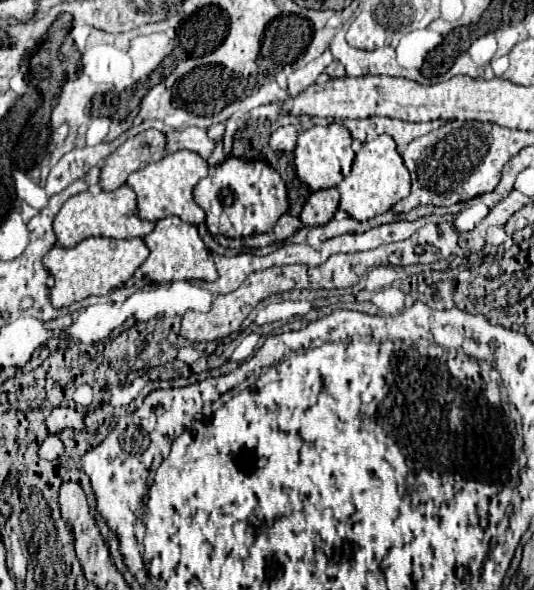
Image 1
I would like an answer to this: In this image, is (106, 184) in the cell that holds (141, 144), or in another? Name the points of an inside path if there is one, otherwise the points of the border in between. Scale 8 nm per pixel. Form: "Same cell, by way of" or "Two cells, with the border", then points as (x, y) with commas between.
Same cell, by way of (121, 160)

